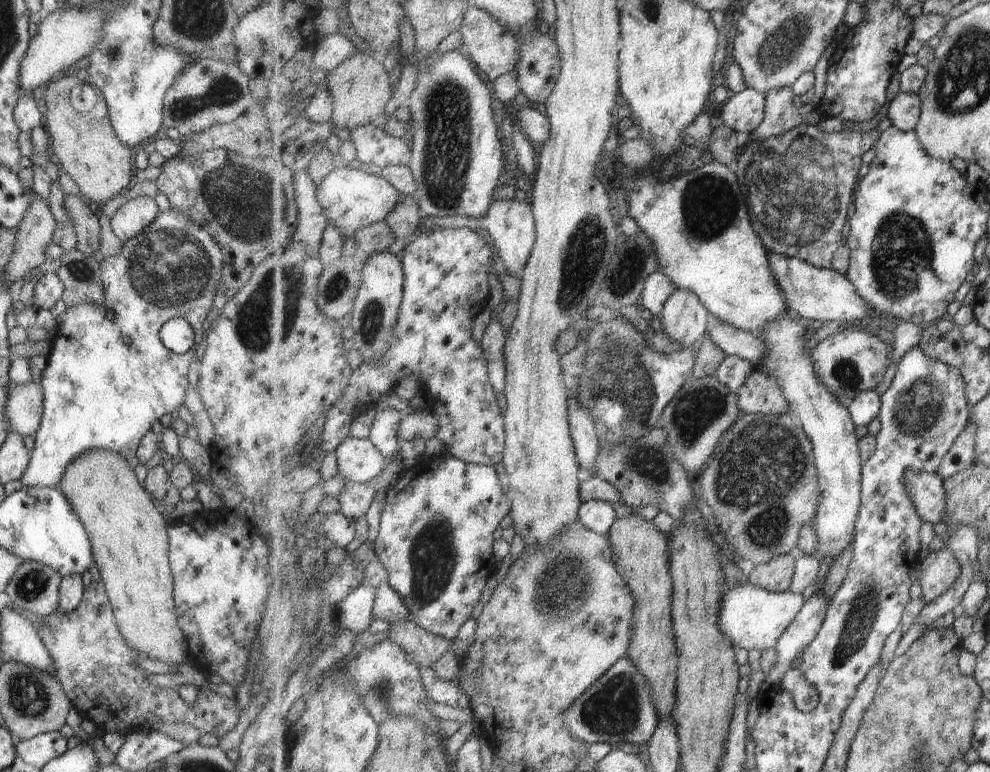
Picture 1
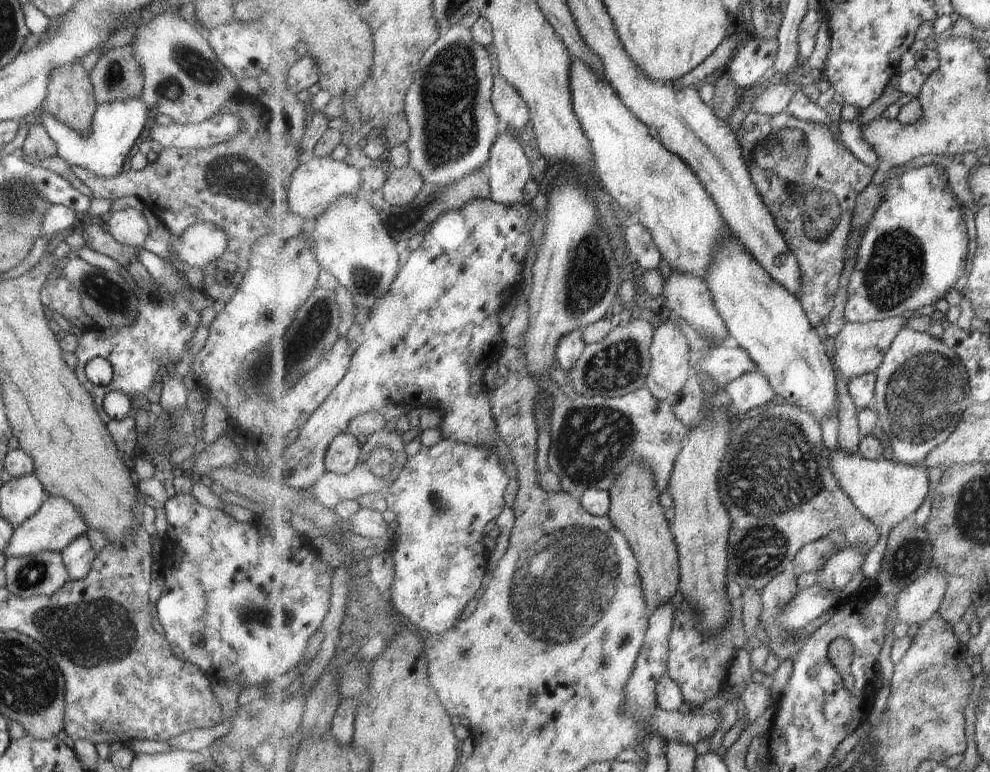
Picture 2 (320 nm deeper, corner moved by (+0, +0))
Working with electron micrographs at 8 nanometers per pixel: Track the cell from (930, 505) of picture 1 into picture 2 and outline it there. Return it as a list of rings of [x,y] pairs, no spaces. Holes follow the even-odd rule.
[[[841,448],[830,452],[830,460],[834,475],[838,478],[843,490],[850,495],[855,506],[875,523],[881,534],[878,544],[868,552],[861,570],[862,576],[875,580],[882,571],[883,558],[887,552],[885,543],[890,537],[890,532],[900,522],[913,516],[930,493],[928,468],[923,464],[911,466],[897,463],[887,456],[877,460],[866,459],[859,453],[848,453]]]

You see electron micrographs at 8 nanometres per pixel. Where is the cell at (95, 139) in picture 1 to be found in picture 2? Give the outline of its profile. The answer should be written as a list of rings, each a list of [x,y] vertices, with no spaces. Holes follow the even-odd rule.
[[[75,59],[50,70],[47,74],[46,93],[40,104],[40,110],[52,114],[60,123],[71,127],[75,132],[86,133],[96,109],[96,102],[89,75],[85,73],[79,61]]]

